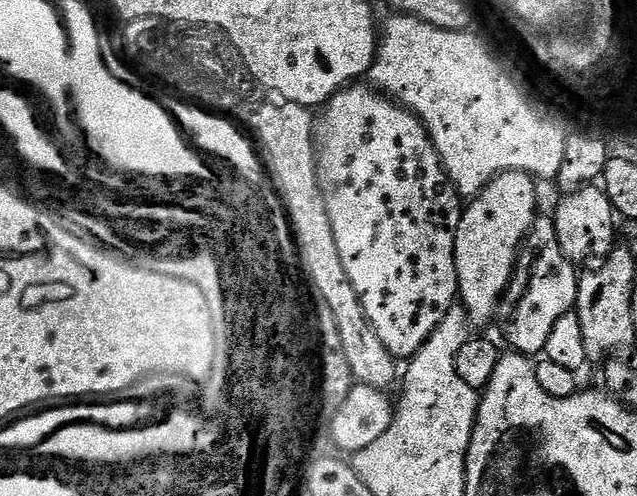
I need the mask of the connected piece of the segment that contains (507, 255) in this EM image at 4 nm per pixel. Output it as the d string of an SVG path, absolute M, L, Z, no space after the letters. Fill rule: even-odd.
M499 174L483 192L463 207L456 233L458 298L473 323L488 322L491 318L493 321L497 317L500 299L518 269L518 255L524 245L524 237L538 217L536 186L537 179L531 174Z

